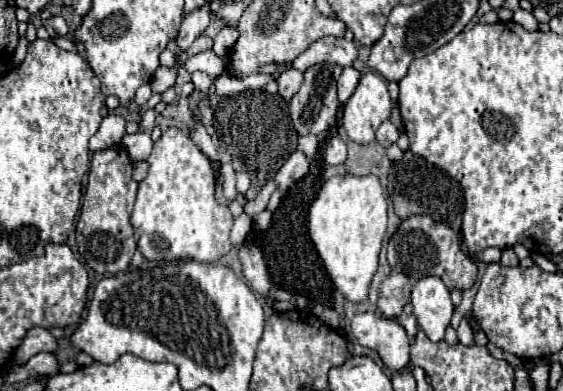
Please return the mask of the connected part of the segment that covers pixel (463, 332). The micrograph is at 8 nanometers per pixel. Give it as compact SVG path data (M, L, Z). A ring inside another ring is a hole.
M464 316L462 322L460 322L460 326L456 328L458 340L460 340L462 344L470 344L470 340L474 340L474 338L472 338L472 330L470 330L470 322L468 322L468 320L470 320L470 318Z

